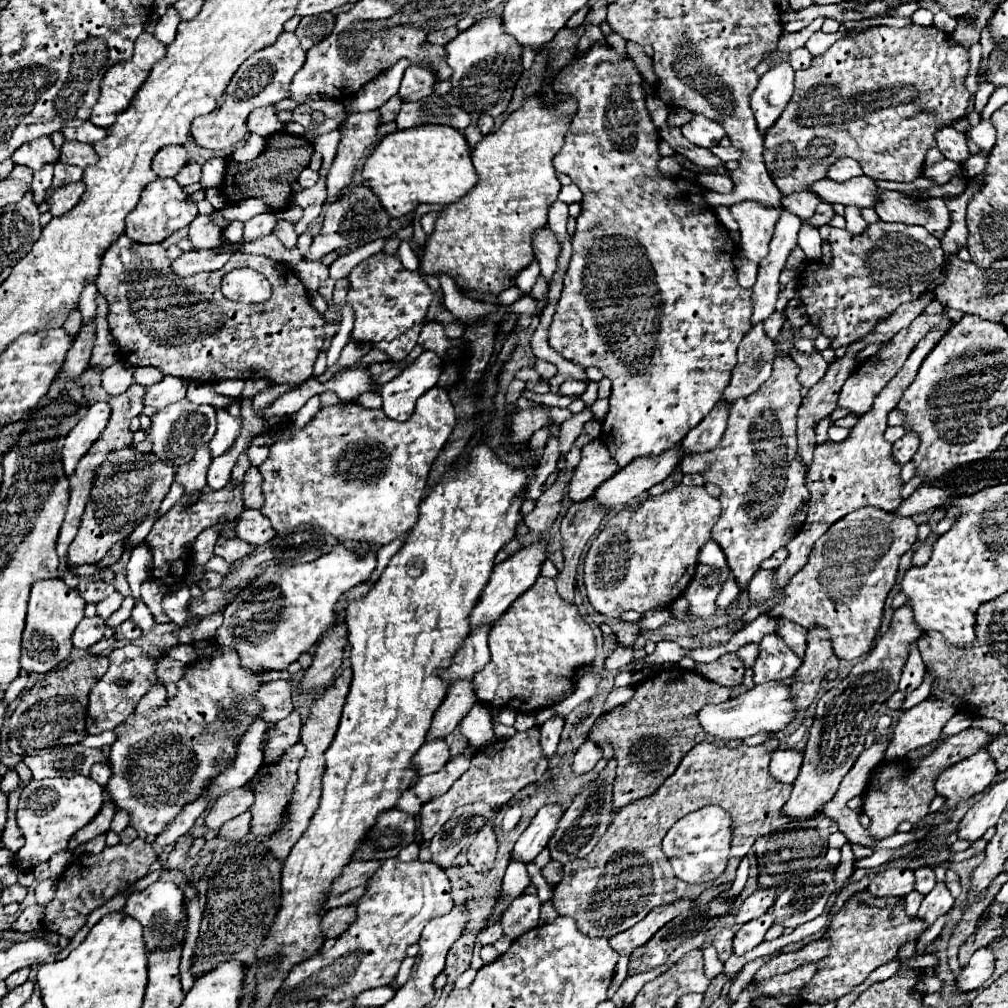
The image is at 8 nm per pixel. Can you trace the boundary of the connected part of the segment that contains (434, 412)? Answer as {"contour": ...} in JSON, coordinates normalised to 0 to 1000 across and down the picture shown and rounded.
{"contour":[[[430,384],[418,392],[410,412],[400,420],[386,416],[378,406],[364,406],[352,398],[318,404],[314,412],[293,430],[289,430],[289,420],[269,428],[269,434],[275,438],[267,443],[265,455],[257,461],[263,493],[257,507],[267,513],[273,527],[285,527],[307,519],[326,527],[326,531],[334,531],[336,539],[362,537],[376,543],[384,541],[414,519],[416,497],[424,481],[426,465],[449,424],[451,406],[443,388],[438,384]]]}

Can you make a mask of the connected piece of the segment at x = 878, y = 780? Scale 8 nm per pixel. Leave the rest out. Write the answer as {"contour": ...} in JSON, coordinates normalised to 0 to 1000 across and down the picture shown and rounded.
{"contour":[[[957,723],[945,731],[938,731],[938,735],[904,765],[902,765],[902,759],[898,759],[898,757],[878,757],[874,761],[874,765],[870,765],[870,769],[860,777],[860,783],[858,783],[856,807],[864,813],[860,826],[868,834],[874,834],[874,832],[880,832],[882,828],[886,828],[894,814],[912,816],[922,807],[922,797],[928,791],[928,781],[926,781],[928,771],[936,763],[965,749],[967,745],[979,741],[979,737],[981,737],[981,729],[977,725]]]}

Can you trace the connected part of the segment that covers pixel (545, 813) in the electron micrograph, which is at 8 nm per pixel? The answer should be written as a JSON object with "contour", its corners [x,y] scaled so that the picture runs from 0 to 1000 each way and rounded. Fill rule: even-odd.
{"contour":[[[545,797],[537,801],[523,818],[523,822],[517,826],[517,830],[513,832],[507,850],[519,856],[527,856],[533,850],[533,844],[537,844],[549,830],[549,824],[553,822],[557,811],[559,811],[557,797]]]}

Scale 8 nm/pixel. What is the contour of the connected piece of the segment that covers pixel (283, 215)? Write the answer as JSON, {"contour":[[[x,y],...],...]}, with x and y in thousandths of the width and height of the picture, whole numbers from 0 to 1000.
{"contour":[[[291,203],[286,207],[281,209],[276,209],[273,211],[275,217],[283,217],[285,219],[291,219],[291,222],[294,223],[297,218],[300,216],[301,207],[297,203]]]}

